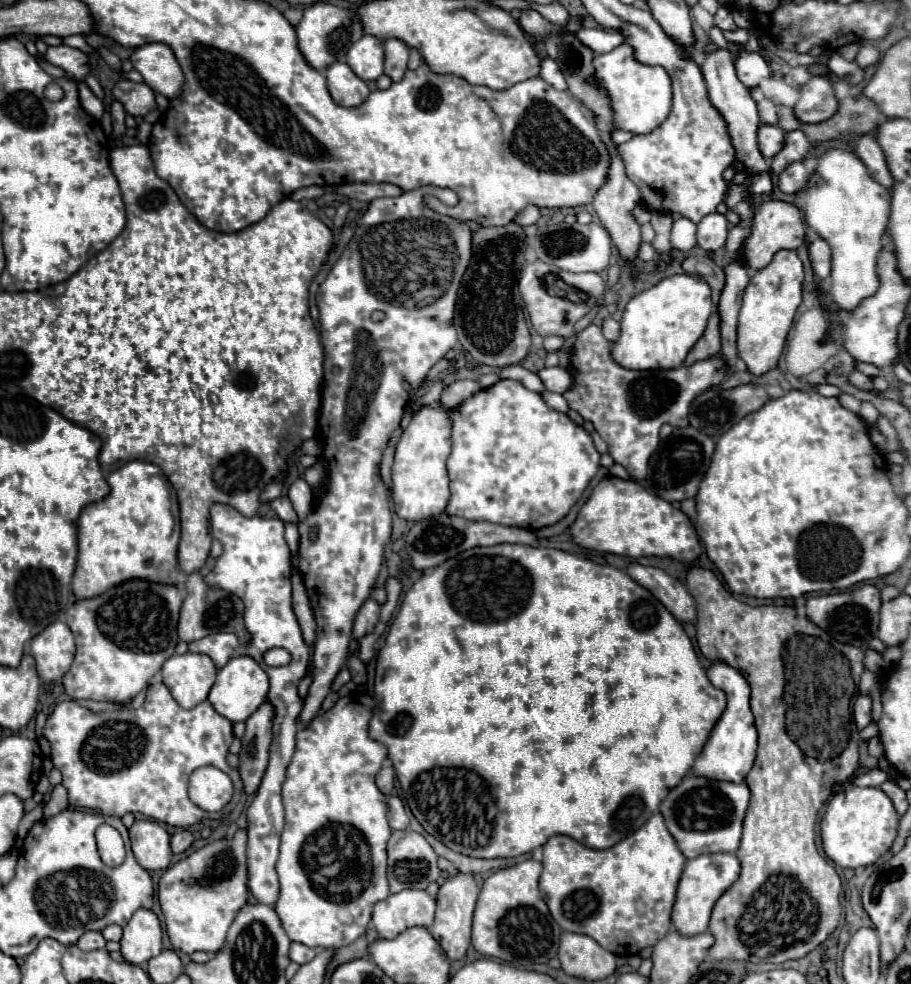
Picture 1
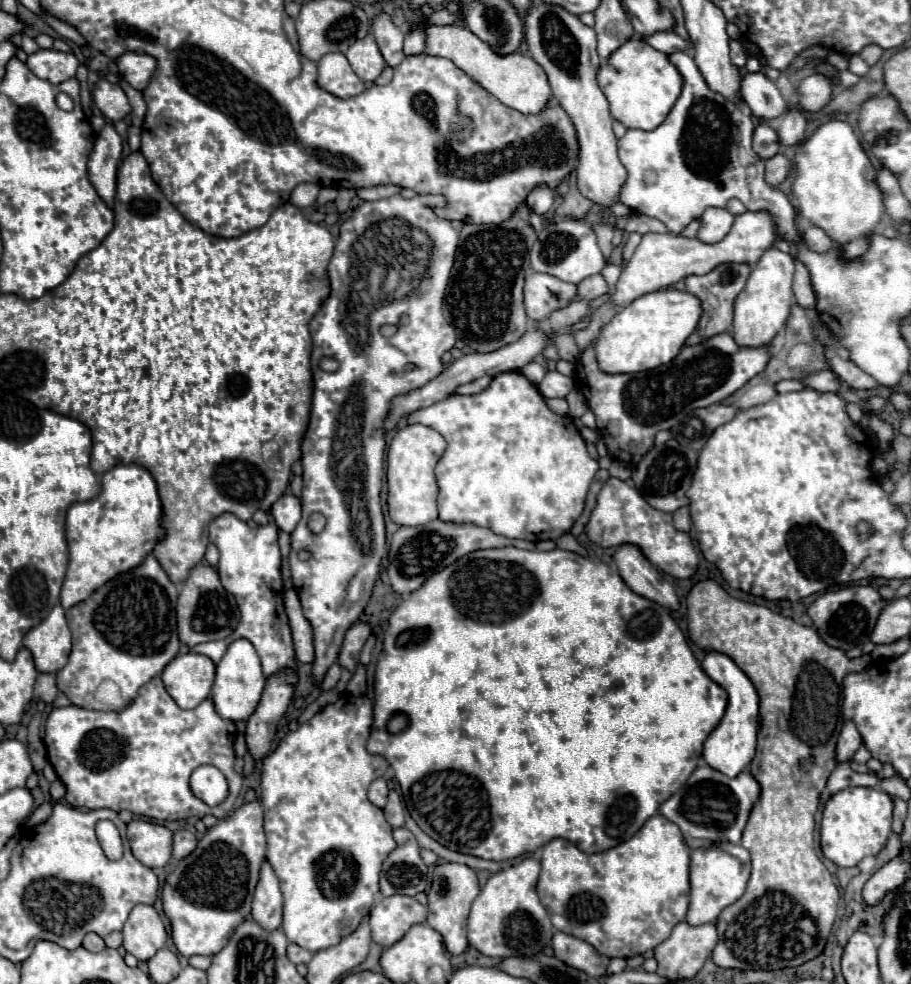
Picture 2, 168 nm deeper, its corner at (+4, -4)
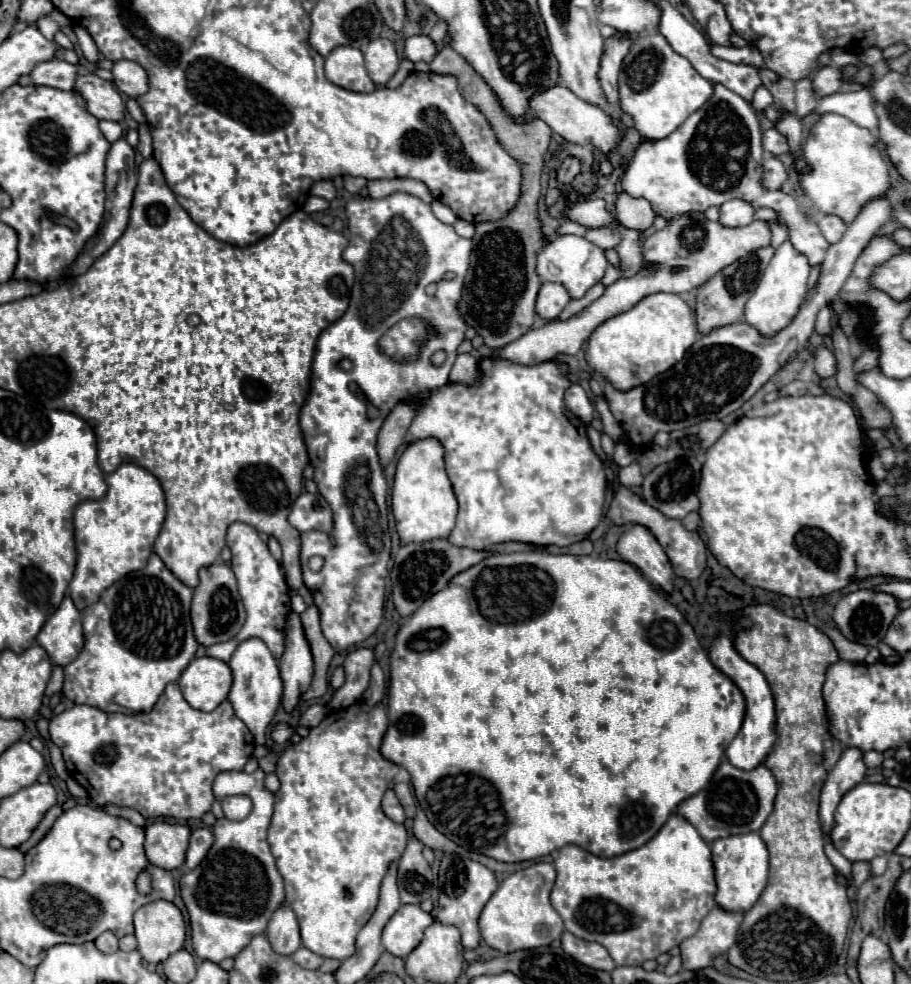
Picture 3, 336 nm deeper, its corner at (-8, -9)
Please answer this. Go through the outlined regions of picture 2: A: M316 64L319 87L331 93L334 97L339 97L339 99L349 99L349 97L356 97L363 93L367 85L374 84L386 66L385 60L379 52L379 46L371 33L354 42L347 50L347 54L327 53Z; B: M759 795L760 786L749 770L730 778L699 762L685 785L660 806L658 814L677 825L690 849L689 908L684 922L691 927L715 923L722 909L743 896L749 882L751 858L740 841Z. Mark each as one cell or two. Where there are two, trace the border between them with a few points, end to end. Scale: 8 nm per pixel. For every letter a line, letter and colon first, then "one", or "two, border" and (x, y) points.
A: two, border (346, 54), (352, 70), (367, 84)
B: two, border (739, 844), (726, 841), (706, 848), (690, 850)

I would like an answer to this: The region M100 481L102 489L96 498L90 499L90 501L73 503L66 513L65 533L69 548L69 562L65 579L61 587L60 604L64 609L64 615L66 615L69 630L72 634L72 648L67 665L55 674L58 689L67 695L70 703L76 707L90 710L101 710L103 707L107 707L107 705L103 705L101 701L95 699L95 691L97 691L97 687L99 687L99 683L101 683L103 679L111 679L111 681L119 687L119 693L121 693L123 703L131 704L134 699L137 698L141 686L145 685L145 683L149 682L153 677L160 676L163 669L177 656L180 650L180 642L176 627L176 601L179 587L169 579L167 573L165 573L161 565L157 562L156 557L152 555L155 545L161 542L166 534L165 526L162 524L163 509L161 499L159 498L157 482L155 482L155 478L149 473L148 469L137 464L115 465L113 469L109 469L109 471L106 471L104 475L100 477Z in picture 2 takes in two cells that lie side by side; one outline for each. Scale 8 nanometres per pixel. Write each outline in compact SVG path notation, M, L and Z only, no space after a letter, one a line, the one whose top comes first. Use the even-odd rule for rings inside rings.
M137 464L115 465L100 481L102 489L96 498L73 503L66 513L69 562L60 594L64 610L85 601L117 575L137 568L166 534L157 482L148 469Z
M152 554L137 568L111 579L85 599L64 610L72 634L72 648L69 661L55 674L58 689L67 695L76 707L101 710L107 705L95 699L95 691L103 679L111 679L121 693L123 703L132 703L142 685L153 677L160 676L163 669L180 650L176 627L176 601L179 587L174 584Z

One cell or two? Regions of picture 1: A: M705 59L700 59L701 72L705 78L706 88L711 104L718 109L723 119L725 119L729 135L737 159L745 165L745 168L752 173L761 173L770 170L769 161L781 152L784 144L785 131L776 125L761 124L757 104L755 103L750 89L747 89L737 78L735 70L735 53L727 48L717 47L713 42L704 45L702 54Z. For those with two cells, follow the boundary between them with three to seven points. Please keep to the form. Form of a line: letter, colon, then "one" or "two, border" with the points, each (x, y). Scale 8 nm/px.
A: two, border (762, 124), (757, 130), (757, 145), (758, 150), (768, 161)

